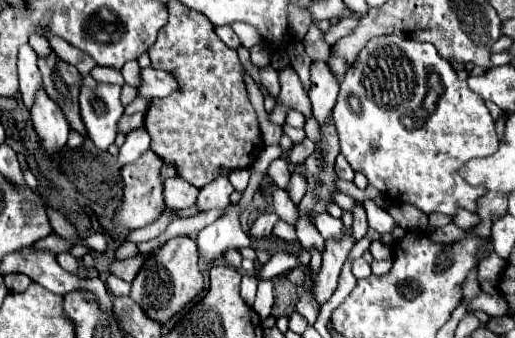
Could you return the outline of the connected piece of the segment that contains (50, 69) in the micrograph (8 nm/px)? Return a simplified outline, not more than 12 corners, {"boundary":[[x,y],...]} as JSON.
{"boundary":[[56,53],[40,57],[46,95],[70,129],[86,137],[78,95],[82,75]]}

